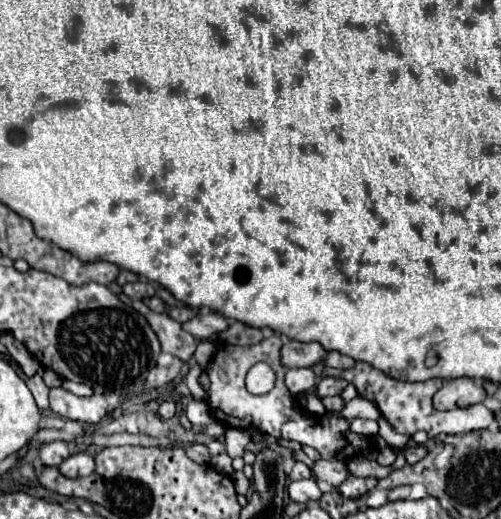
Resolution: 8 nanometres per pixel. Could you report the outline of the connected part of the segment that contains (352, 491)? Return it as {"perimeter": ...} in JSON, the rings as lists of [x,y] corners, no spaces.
{"perimeter":[[[349,474],[345,478],[343,484],[339,484],[335,490],[343,496],[343,498],[349,498],[349,500],[357,500],[361,498],[363,494],[367,494],[369,490],[373,490],[377,486],[377,478],[357,478],[353,474]]]}

